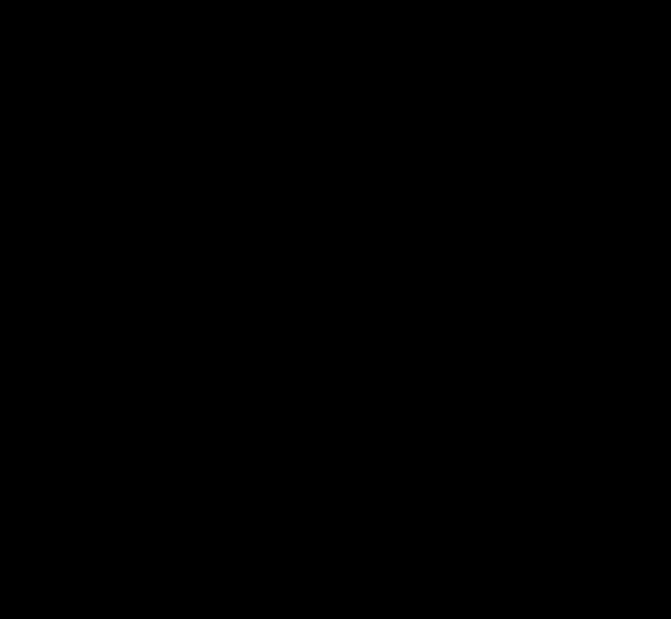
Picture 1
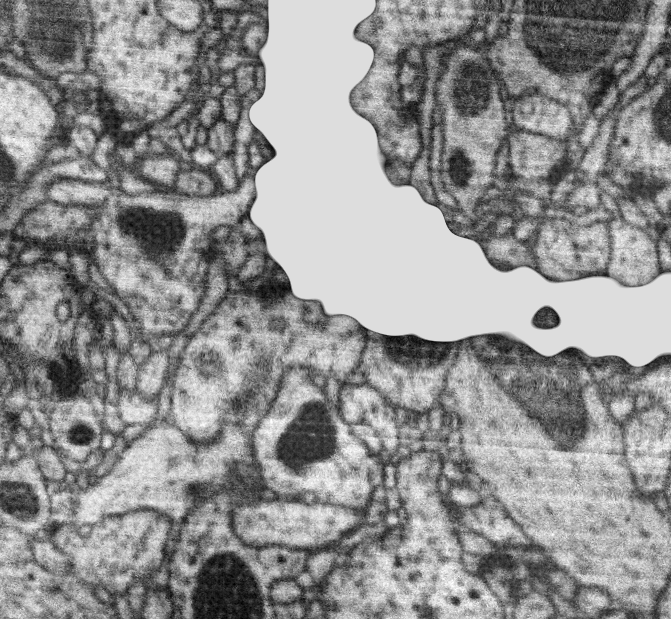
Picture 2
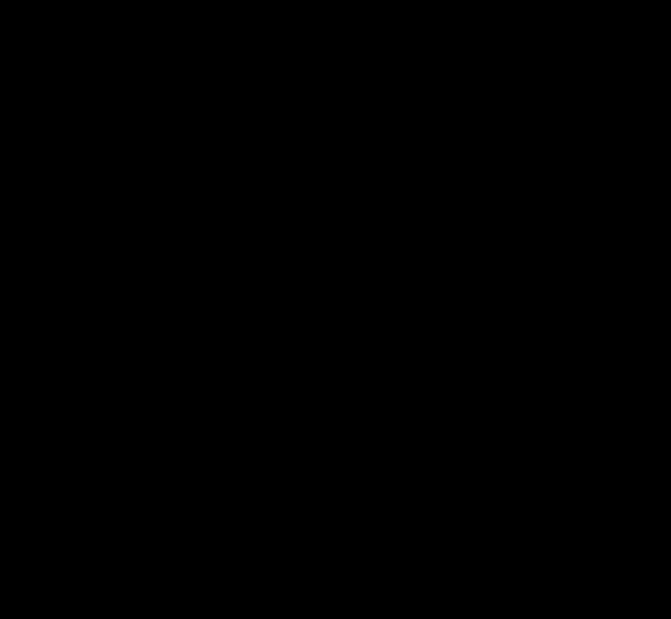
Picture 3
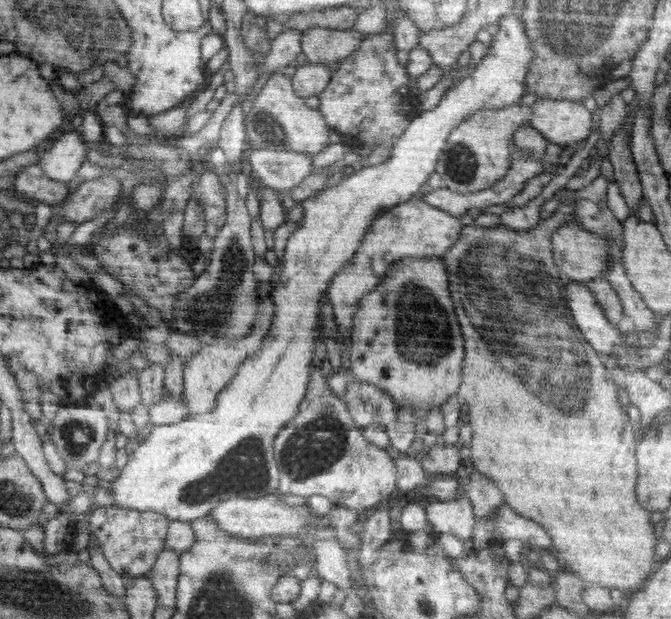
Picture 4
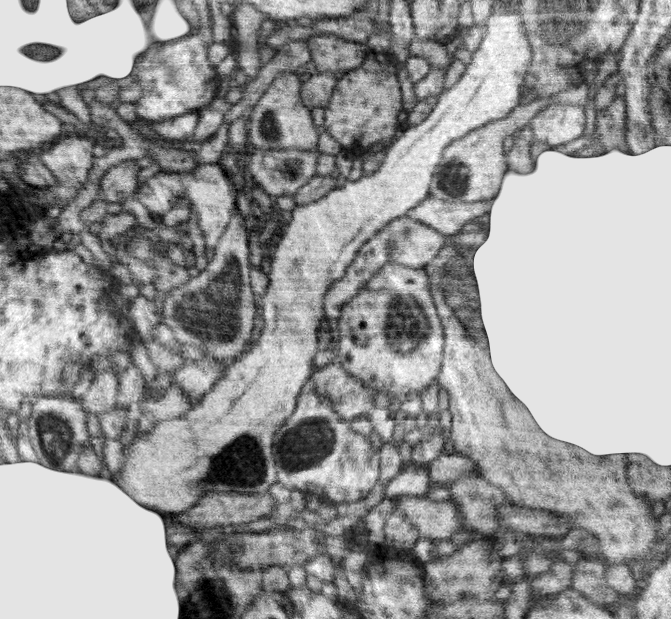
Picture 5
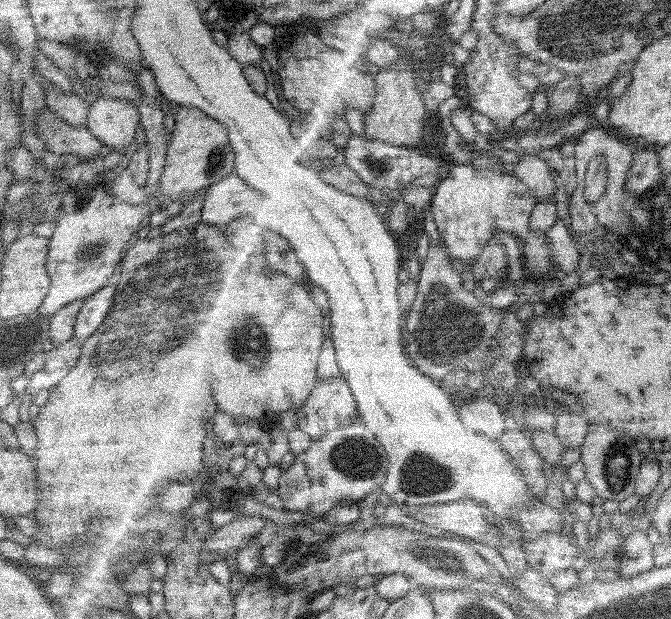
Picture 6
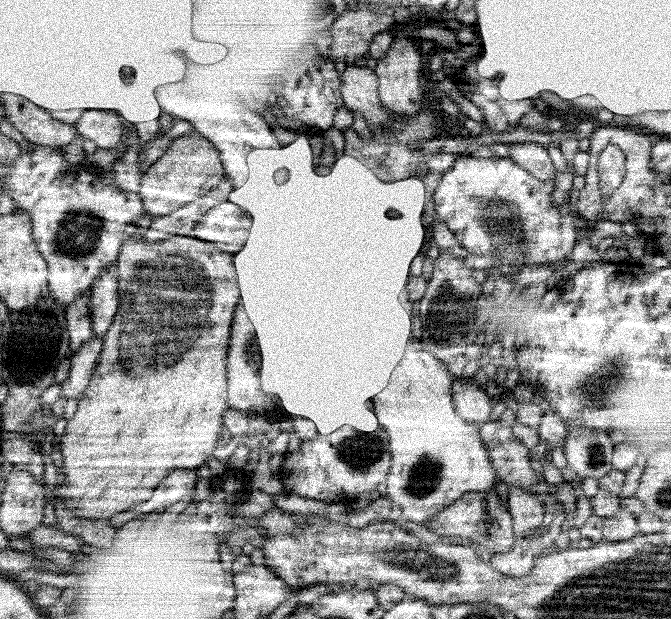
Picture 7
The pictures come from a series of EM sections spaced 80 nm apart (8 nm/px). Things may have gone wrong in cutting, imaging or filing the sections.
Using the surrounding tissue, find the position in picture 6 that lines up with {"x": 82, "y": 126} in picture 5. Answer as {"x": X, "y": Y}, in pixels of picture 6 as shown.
{"x": 586, "y": 117}

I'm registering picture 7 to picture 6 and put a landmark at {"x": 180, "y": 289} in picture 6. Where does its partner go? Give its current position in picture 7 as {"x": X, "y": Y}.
{"x": 180, "y": 301}

